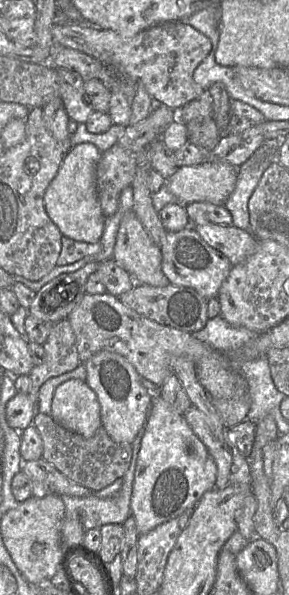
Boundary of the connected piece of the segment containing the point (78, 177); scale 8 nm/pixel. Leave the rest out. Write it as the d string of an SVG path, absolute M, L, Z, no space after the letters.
M91 143L72 147L65 155L44 195L45 210L49 218L58 227L62 236L74 241L98 243L104 232L106 217L101 210L95 179L95 169L101 154Z

